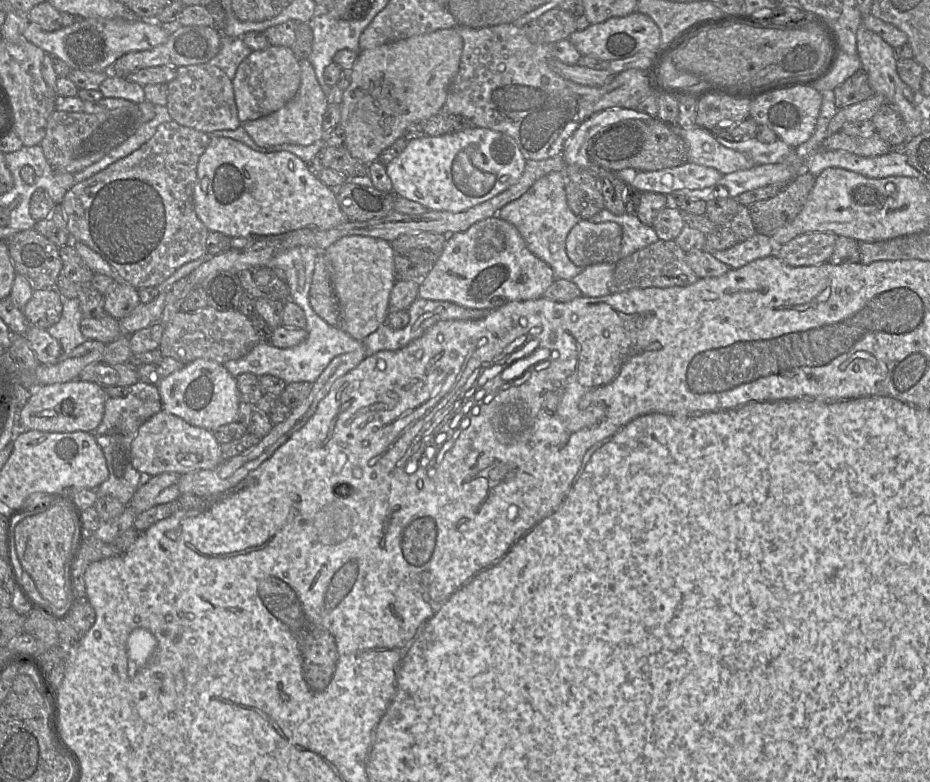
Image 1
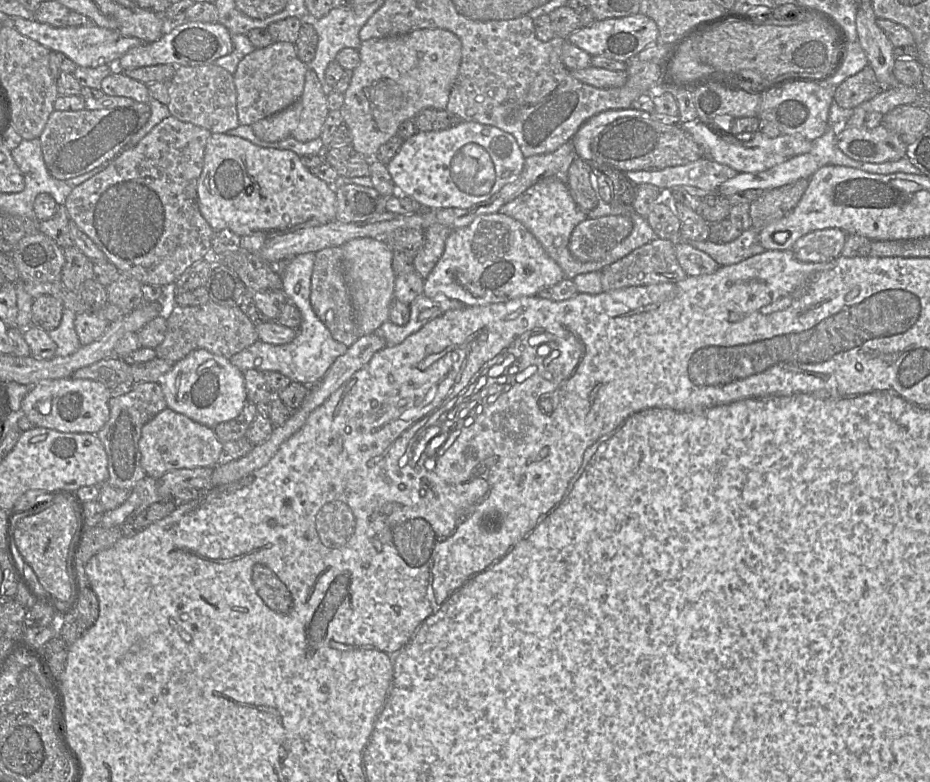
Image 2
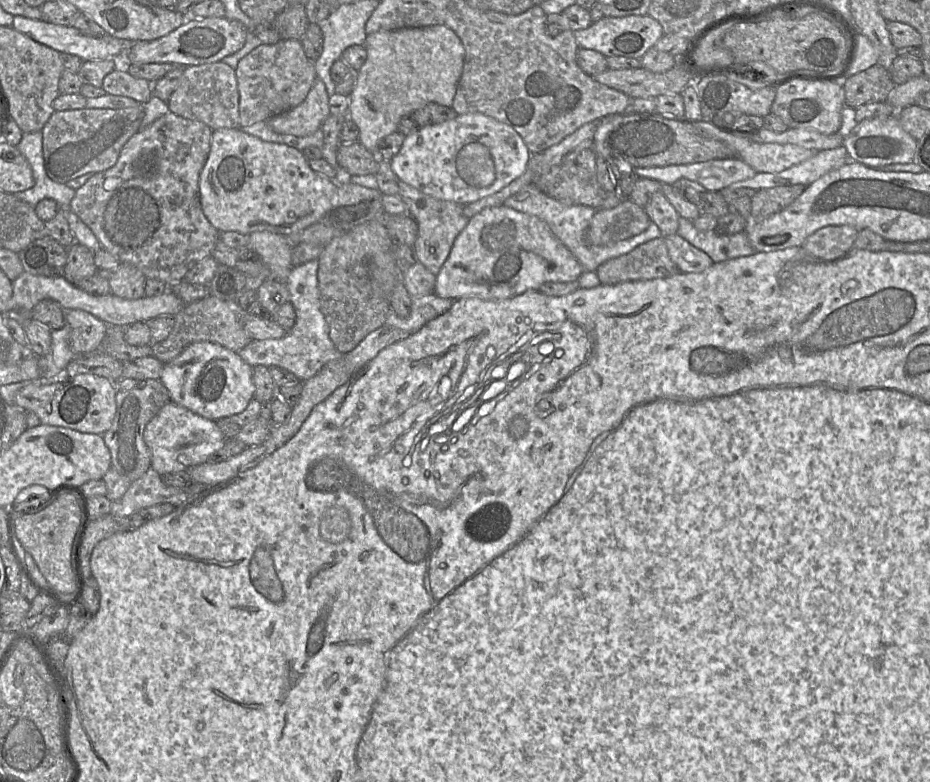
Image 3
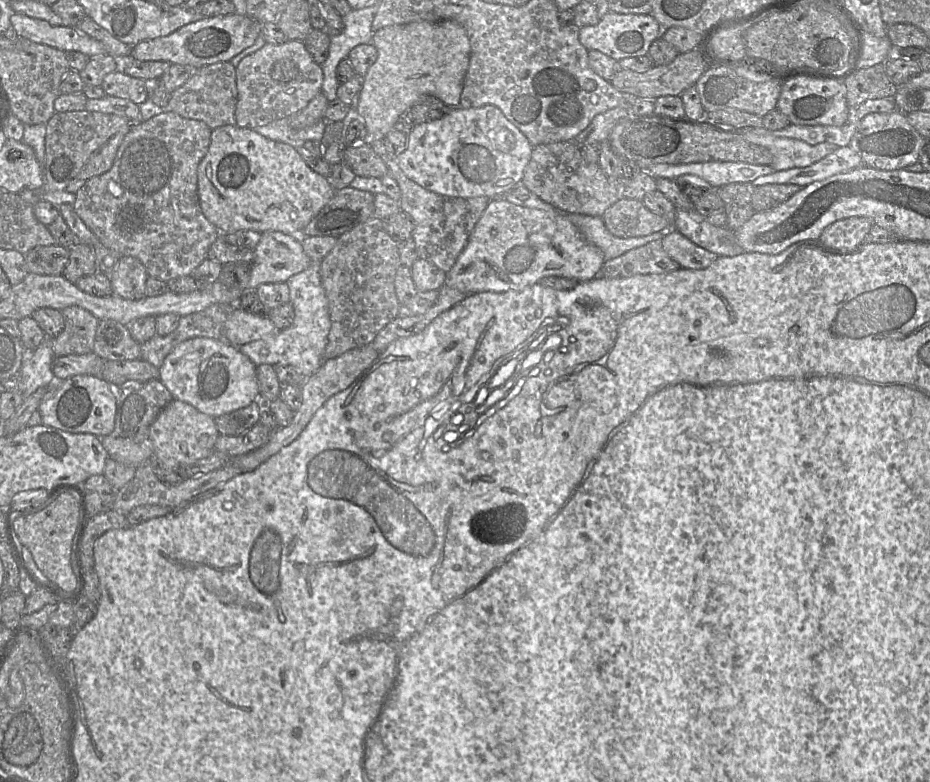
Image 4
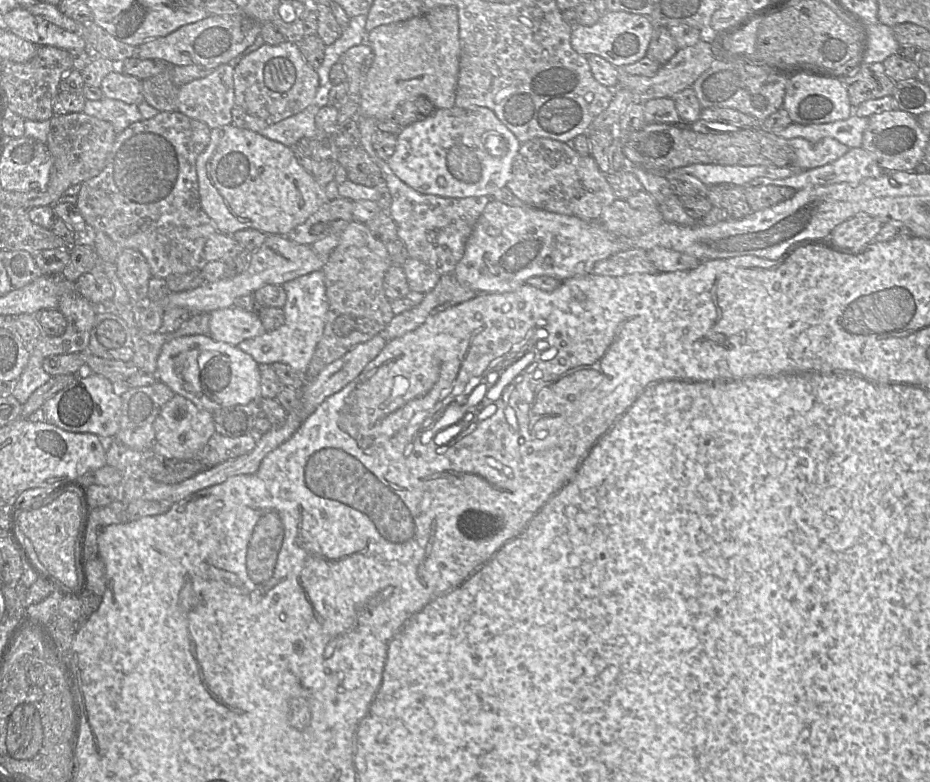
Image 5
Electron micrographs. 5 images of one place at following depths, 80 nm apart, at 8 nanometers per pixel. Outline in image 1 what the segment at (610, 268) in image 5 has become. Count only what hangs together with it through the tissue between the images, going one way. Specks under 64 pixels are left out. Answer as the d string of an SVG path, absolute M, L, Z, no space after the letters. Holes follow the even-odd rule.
M659 239L616 263L609 291L617 294L630 289L683 287L694 284L698 280L699 277L687 263L686 252L674 240Z

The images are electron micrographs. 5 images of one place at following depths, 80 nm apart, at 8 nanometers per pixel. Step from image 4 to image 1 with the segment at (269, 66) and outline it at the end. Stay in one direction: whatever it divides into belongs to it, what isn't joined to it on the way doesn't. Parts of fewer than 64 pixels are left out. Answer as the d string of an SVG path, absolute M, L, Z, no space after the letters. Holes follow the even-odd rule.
M270 45L264 50L252 51L239 64L232 80L240 122L258 119L283 107L298 91L300 81L300 61L291 47Z

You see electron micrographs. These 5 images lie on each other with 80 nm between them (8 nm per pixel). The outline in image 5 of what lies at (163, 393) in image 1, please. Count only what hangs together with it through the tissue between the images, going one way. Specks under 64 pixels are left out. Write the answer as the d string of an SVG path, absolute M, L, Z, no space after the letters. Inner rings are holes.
M191 335L166 342L157 360L156 375L175 393L210 411L248 404L262 397L260 370L256 360L237 346L215 341L210 336Z

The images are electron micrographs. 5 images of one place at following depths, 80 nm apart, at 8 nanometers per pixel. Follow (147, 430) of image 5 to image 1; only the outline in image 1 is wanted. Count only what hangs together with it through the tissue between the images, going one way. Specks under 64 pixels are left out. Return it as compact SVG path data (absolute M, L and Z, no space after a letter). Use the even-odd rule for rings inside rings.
M141 381L130 386L128 395L107 399L100 425L94 431L84 431L95 436L104 453L109 471L108 478L95 490L97 498L108 495L118 499L123 505L129 505L134 493L142 484L142 474L132 465L132 441L139 427L161 410L162 402L158 387Z

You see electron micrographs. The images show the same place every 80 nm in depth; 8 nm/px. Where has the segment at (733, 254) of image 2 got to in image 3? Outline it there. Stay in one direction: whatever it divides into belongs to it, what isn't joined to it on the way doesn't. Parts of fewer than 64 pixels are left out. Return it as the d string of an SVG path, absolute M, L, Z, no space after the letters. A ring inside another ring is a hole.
M681 216L677 235L705 252L714 263L751 256L756 253L756 250L749 242L746 232L722 235L714 230L700 231L693 225L692 221Z

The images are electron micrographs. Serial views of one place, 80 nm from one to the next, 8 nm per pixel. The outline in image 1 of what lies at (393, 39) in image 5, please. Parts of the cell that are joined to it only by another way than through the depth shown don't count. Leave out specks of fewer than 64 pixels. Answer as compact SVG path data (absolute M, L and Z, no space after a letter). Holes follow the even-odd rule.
M441 29L387 43L358 53L351 70L351 83L343 91L339 126L344 130L344 146L350 154L365 164L378 160L381 152L401 138L407 126L438 114L443 108L449 87L461 62L463 39L456 29Z

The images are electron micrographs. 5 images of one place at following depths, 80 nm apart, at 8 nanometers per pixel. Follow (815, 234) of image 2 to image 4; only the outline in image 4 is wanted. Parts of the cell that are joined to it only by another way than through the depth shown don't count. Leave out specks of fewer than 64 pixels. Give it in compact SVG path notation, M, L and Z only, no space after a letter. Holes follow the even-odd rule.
M850 217L826 227L818 244L827 250L849 253L857 249L865 240L873 222L866 217Z

